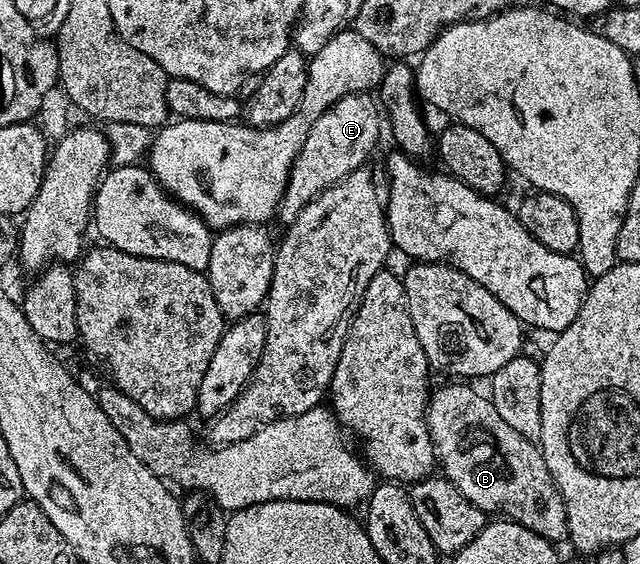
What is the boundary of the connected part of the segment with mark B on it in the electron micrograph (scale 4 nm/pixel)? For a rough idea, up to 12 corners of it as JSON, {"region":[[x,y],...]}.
{"region":[[466,382],[429,395],[443,477],[486,514],[571,537],[539,447]]}

